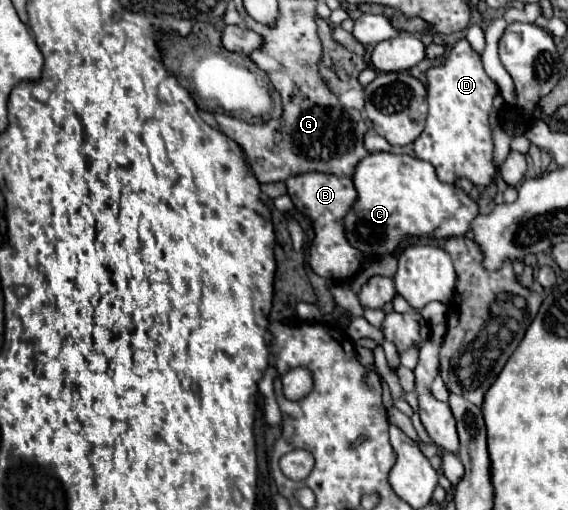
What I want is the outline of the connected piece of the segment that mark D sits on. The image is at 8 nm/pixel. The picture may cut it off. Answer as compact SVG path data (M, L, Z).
M463 37L441 65L427 71L427 123L423 133L415 139L415 155L435 165L437 177L443 183L455 183L457 177L467 177L477 187L489 187L497 177L493 163L493 129L489 115L493 113L493 99L499 93L497 83L485 73L481 55Z

